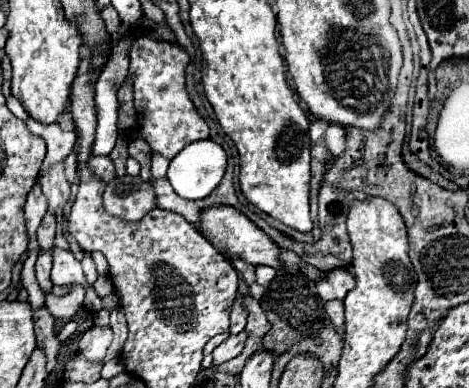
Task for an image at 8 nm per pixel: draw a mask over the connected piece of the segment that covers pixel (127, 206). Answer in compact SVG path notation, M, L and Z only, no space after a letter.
M139 176L113 178L103 192L103 206L123 220L141 220L155 208L155 192Z

